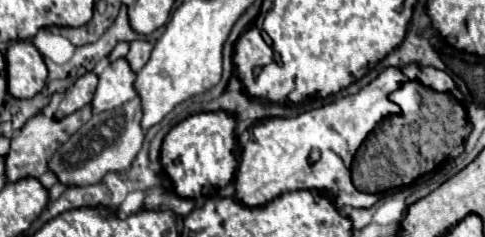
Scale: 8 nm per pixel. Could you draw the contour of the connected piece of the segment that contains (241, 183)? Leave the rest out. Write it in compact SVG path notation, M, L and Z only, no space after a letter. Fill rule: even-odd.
M407 64L403 68L391 66L385 68L373 82L369 82L357 94L339 98L335 102L329 102L315 110L307 110L293 118L271 118L261 124L255 124L253 138L249 130L239 136L239 170L235 176L235 198L241 200L245 206L263 206L283 192L307 188L331 194L335 198L337 208L341 206L371 208L379 200L379 196L363 194L357 188L353 188L349 170L353 154L367 138L367 134L385 116L401 112L397 104L389 100L389 92L397 90L401 84L405 84L405 80L415 78L419 78L425 86L437 92L451 92L451 94L457 92L457 84L453 82L453 78L447 72L437 70L433 66L421 66L421 64ZM311 150L321 150L321 158L315 164L309 162Z

